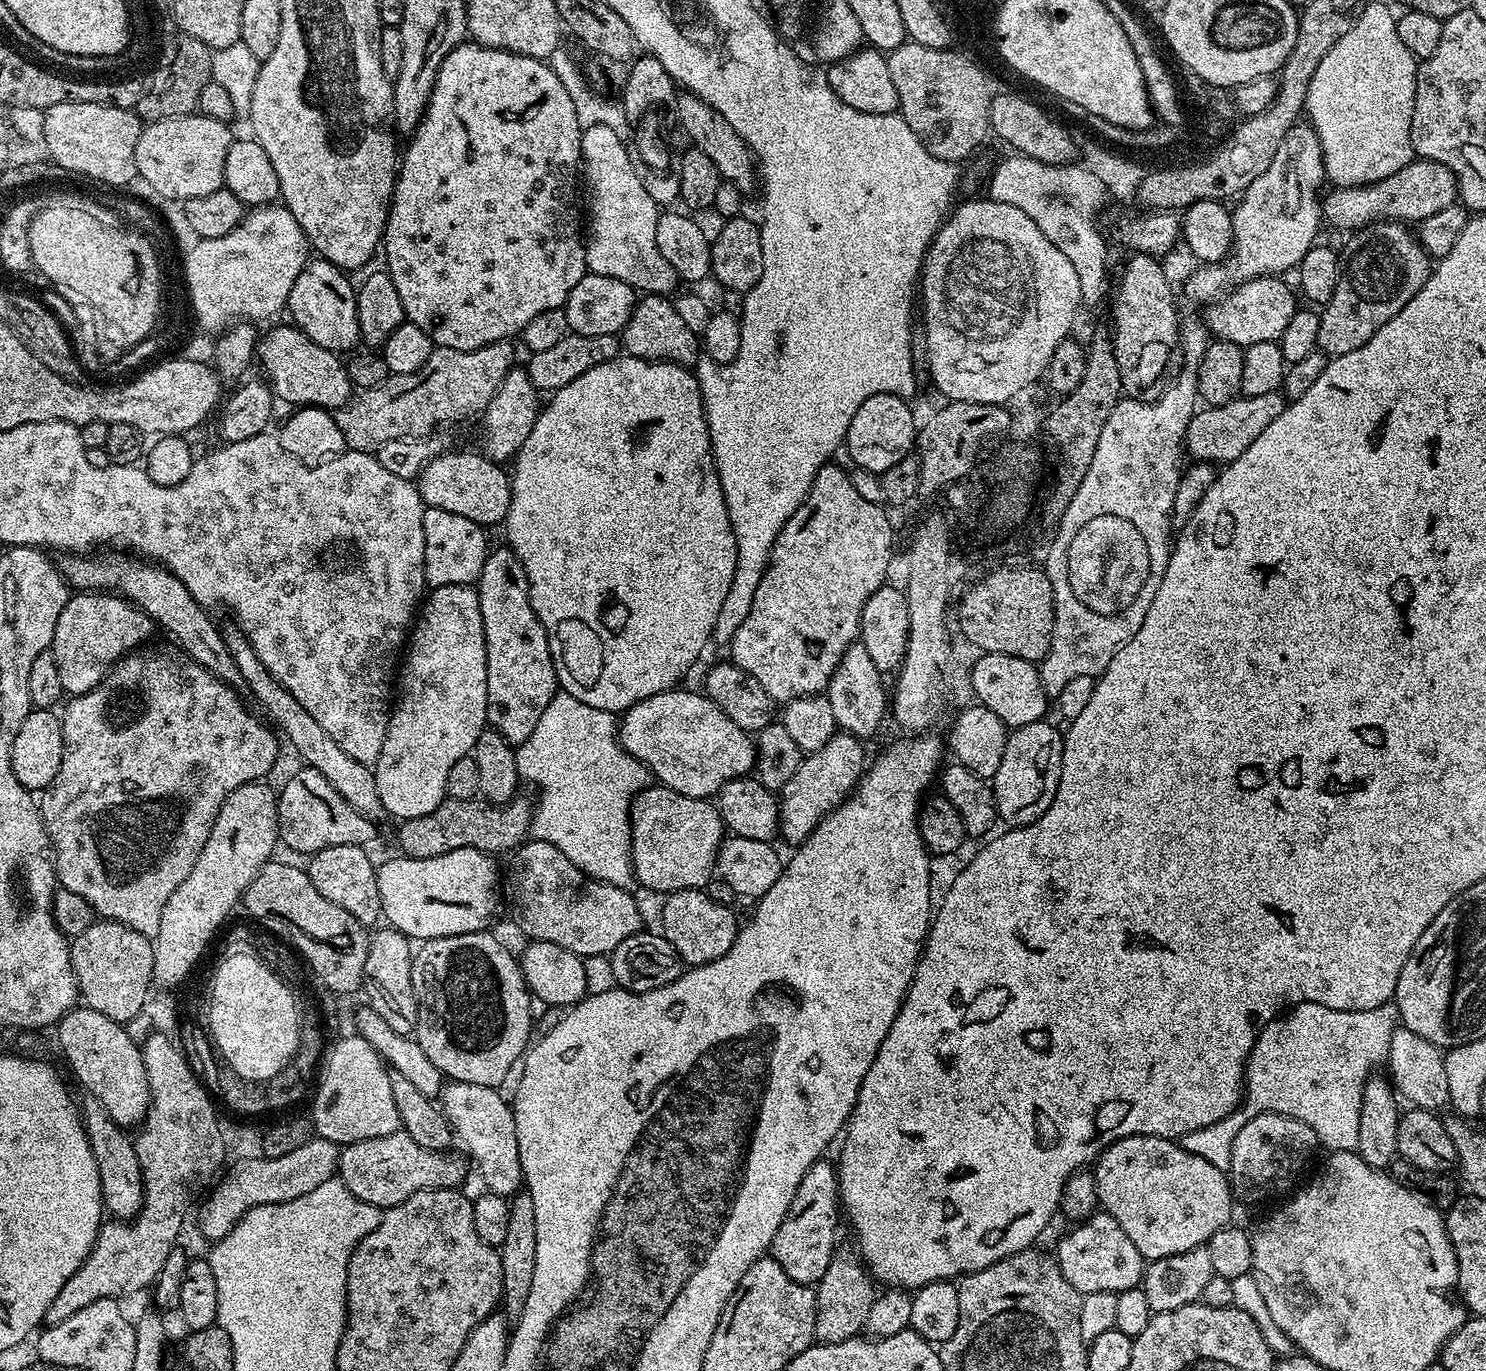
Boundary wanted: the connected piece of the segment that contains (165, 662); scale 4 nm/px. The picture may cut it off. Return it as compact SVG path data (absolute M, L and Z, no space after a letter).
M145 647L143 650L129 652L113 664L98 687L85 692L83 696L72 696L69 704L63 705L62 766L58 766L54 782L50 782L50 786L44 789L38 800L40 816L44 820L44 828L48 831L48 841L52 843L59 887L74 890L74 894L86 898L97 917L113 920L122 926L130 926L130 930L138 930L138 934L149 938L155 937L158 926L162 923L162 906L166 906L170 894L174 894L174 890L178 890L178 886L186 882L186 874L194 870L194 862L198 862L198 854L202 854L202 846L206 846L206 838L210 838L210 830L214 826L214 818L218 818L218 810L222 810L222 802L226 802L226 798L231 792L238 790L238 786L263 781L267 777L264 775L275 766L276 759L280 756L281 744L277 733L240 701L241 693L237 689L230 687L210 670L185 656L179 647L171 647Z

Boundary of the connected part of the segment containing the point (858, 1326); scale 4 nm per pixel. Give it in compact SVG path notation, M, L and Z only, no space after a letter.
M837 1251L832 1257L830 1266L826 1266L826 1274L822 1274L822 1278L814 1285L816 1290L814 1334L821 1344L857 1339L864 1329L866 1314L870 1314L870 1306L877 1298L878 1288L872 1273L862 1263L861 1257L855 1251L852 1252Z

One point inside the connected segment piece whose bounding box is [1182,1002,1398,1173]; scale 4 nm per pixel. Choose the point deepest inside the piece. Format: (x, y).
(1311, 1063)

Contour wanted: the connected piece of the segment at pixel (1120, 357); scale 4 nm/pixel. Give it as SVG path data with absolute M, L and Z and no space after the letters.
M1132 254L1127 257L1120 281L1116 284L1116 297L1112 300L1112 349L1118 362L1118 374L1122 378L1123 395L1130 400L1157 400L1166 387L1164 375L1172 363L1177 363L1180 347L1182 316L1176 313L1176 296L1164 268L1155 256Z

